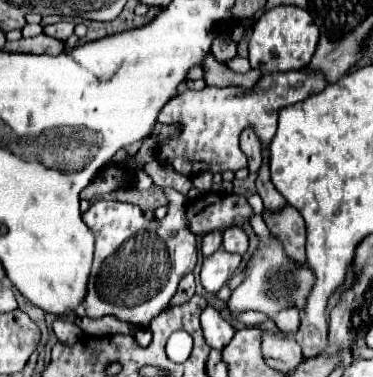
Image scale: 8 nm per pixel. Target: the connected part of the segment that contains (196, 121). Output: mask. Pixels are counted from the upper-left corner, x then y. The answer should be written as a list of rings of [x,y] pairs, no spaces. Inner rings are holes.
[[[287,71],[265,75],[253,89],[245,91],[241,87],[205,87],[201,91],[187,89],[173,97],[159,113],[159,123],[177,123],[181,131],[167,137],[159,145],[159,161],[165,161],[181,175],[197,175],[201,171],[223,173],[227,169],[239,171],[247,165],[247,157],[239,149],[239,135],[245,127],[253,127],[263,145],[269,145],[277,131],[277,113],[283,105],[293,105],[307,99],[313,93],[323,91],[327,83],[321,73]]]

